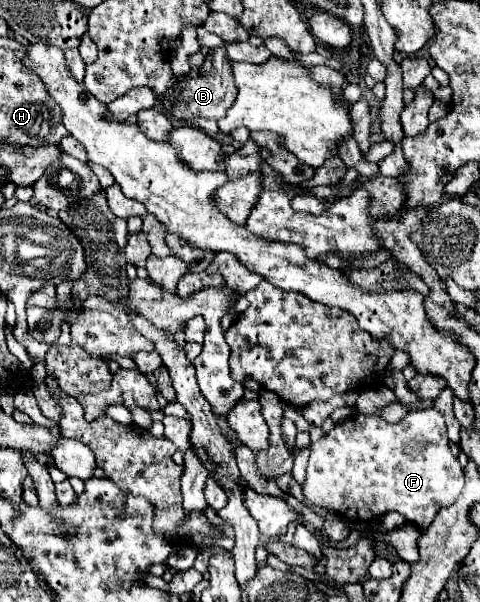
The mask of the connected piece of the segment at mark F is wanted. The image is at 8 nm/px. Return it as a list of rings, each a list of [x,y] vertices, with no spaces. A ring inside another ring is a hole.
[[[413,409],[397,423],[387,423],[377,415],[351,415],[337,423],[331,433],[323,435],[317,443],[311,443],[311,455],[307,463],[307,481],[303,485],[305,497],[319,507],[335,509],[339,515],[353,521],[375,521],[389,511],[397,511],[407,517],[411,525],[423,533],[439,509],[453,505],[463,489],[463,471],[453,457],[447,437],[447,425],[443,413],[437,409]]]

